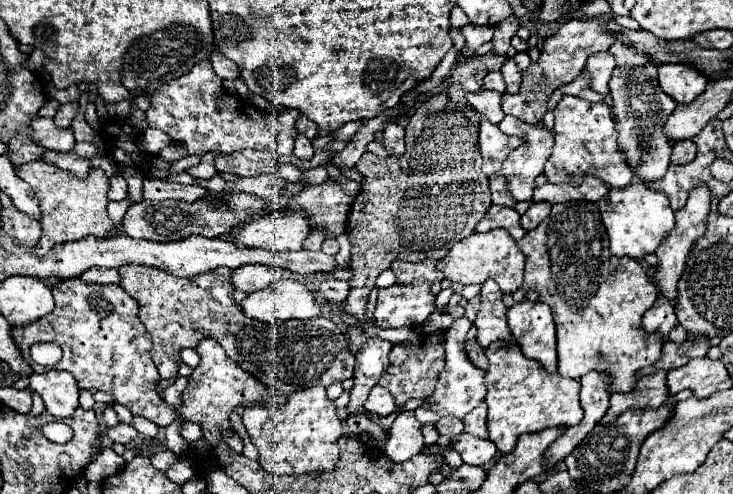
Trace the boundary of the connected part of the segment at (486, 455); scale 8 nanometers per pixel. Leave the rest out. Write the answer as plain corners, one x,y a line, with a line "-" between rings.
465,432
453,438
453,448
461,454
465,464
475,464
475,466
487,464
497,454
497,448
493,446
491,440
483,440

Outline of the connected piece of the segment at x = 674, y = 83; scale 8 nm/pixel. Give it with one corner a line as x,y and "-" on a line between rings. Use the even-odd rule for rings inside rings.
661,64
659,66
659,86
675,102
693,102
705,92
707,78
685,64

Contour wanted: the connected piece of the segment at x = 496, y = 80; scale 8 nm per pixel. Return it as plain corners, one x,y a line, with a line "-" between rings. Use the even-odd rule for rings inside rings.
487,72
483,80
483,88
493,90
493,92
505,92
505,82
501,78
501,72

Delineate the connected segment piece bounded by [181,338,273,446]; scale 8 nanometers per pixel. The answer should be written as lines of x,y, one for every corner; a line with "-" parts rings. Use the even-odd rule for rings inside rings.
203,338
195,350
201,356
201,362
189,376
189,386
183,392
181,418
201,424
203,438
211,446
217,446
219,440
223,440
221,430
225,430
225,428
229,430
229,414
233,408
245,406
249,402
271,400
273,392
263,382
259,382
257,378
253,378
251,374
247,374
239,366
235,366
235,362
225,354
225,350
217,344
217,340

